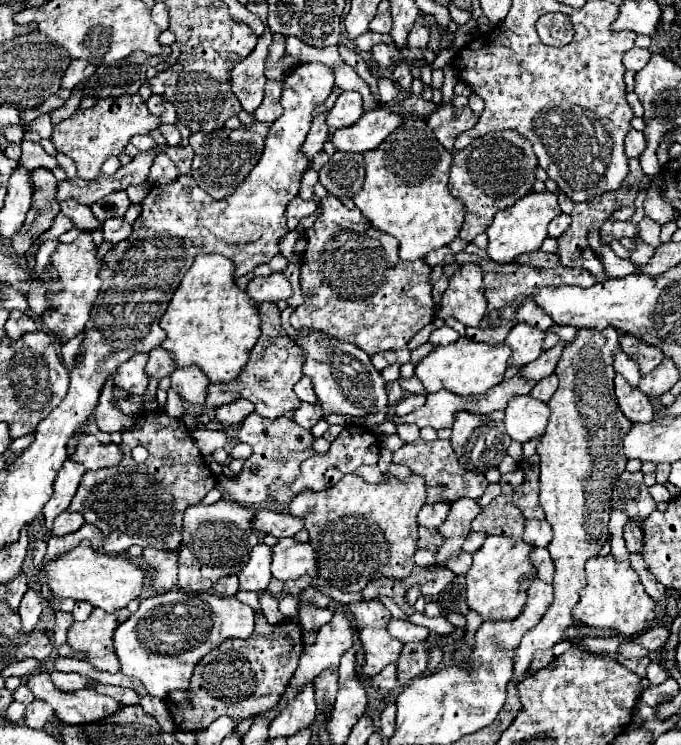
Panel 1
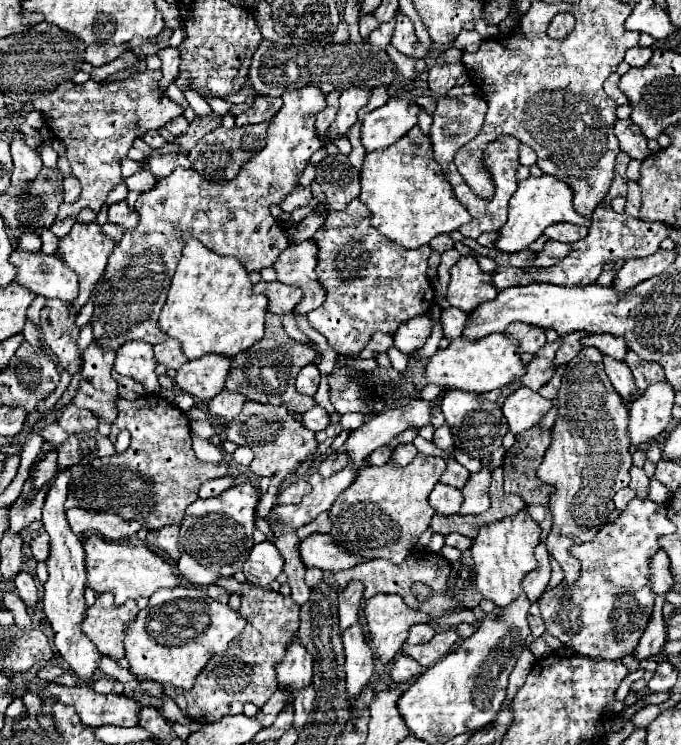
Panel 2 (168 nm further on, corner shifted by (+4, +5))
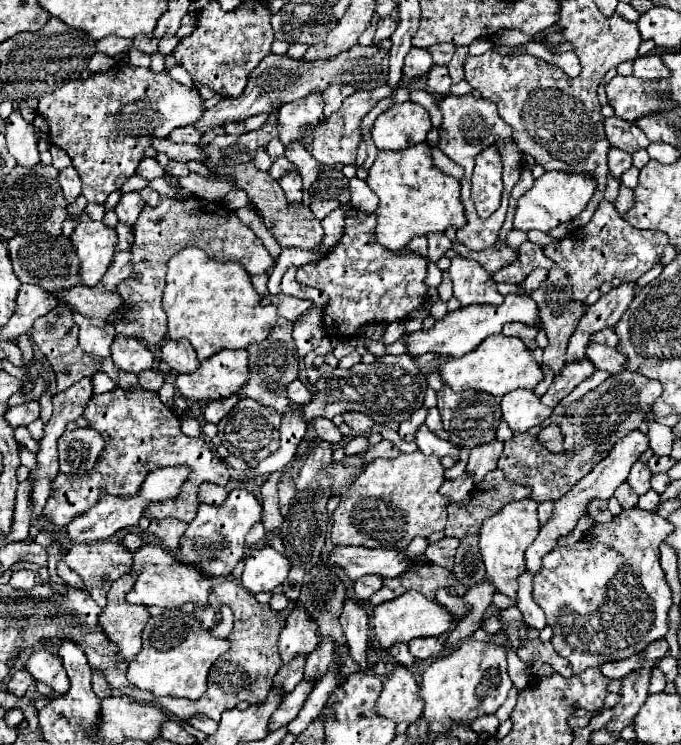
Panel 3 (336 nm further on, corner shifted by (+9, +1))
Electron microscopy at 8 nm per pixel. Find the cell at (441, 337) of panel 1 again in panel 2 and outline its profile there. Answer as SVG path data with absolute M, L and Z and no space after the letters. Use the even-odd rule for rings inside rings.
M447 307L447 309L443 309L441 325L443 325L443 337L447 341L453 341L453 339L461 337L461 333L463 333L465 313L461 309L457 309L457 307Z

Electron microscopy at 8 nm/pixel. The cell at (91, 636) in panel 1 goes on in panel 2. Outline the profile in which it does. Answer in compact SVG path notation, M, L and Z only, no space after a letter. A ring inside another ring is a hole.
M103 593L95 605L87 607L87 615L81 621L81 631L93 641L99 653L119 661L125 657L123 651L123 625L135 619L139 607L135 601L127 601L121 607L113 605L111 595Z

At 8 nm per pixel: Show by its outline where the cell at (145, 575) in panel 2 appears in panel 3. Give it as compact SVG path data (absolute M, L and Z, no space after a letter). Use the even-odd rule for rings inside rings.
M156 545L142 547L142 551L134 555L132 571L138 571L138 581L134 589L126 595L128 603L156 605L162 609L178 609L184 603L194 603L198 609L206 609L210 605L208 597L212 591L212 581L202 571L182 563L174 553L162 547L156 547Z

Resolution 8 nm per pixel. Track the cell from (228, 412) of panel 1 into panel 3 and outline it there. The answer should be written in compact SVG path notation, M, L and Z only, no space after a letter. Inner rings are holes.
M238 395L218 399L218 401L208 401L204 407L204 419L210 423L218 423L222 417L226 417L230 413L230 409L236 405L236 401L238 401Z

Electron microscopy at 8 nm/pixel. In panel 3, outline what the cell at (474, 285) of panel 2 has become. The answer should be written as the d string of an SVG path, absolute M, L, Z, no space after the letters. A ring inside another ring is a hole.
M454 257L448 273L454 283L454 297L462 305L474 305L474 303L498 305L502 303L504 297L498 293L490 273L486 273L480 263L466 259L466 257Z

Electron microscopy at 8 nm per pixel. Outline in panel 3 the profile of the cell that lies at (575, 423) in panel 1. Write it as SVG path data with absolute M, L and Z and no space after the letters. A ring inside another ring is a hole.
M606 501L592 503L592 505L590 505L588 515L590 515L590 517L594 517L594 523L602 523L602 521L610 521L610 519L612 519L612 513L610 513L610 509L608 509L608 503L606 503Z

